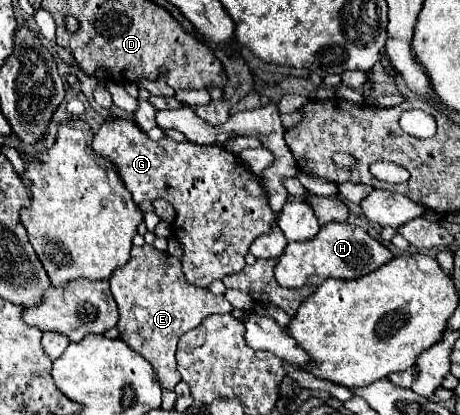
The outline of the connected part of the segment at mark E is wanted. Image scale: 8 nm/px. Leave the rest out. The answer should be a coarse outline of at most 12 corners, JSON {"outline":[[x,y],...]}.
{"outline":[[148,244],[108,282],[120,340],[182,380],[180,336],[234,310]]}

